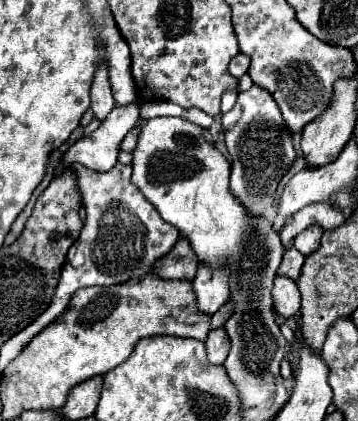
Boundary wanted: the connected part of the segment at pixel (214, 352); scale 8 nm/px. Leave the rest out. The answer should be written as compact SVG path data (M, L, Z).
M223 329L209 331L205 347L207 347L207 359L209 359L209 363L211 365L221 365L227 359L227 351L229 351L227 335L223 335Z

